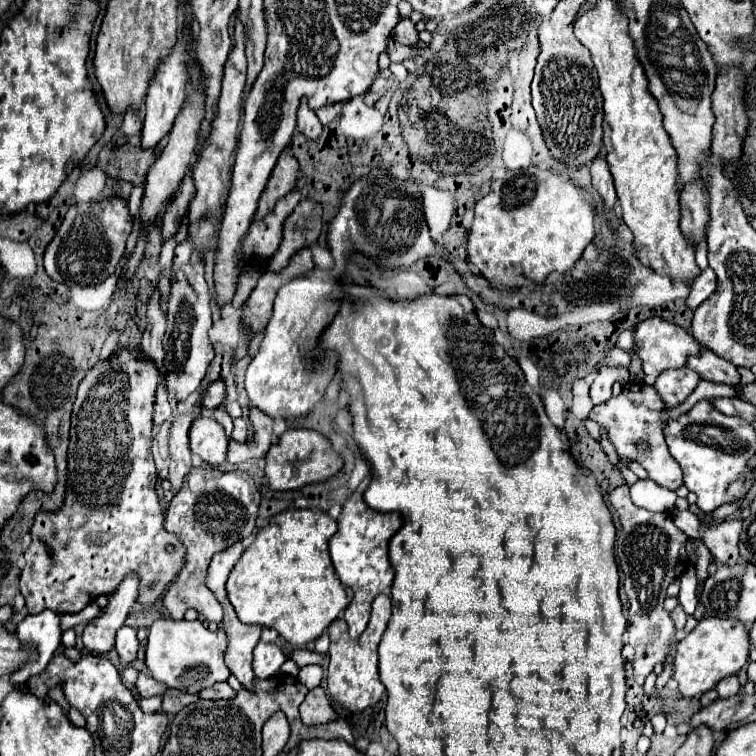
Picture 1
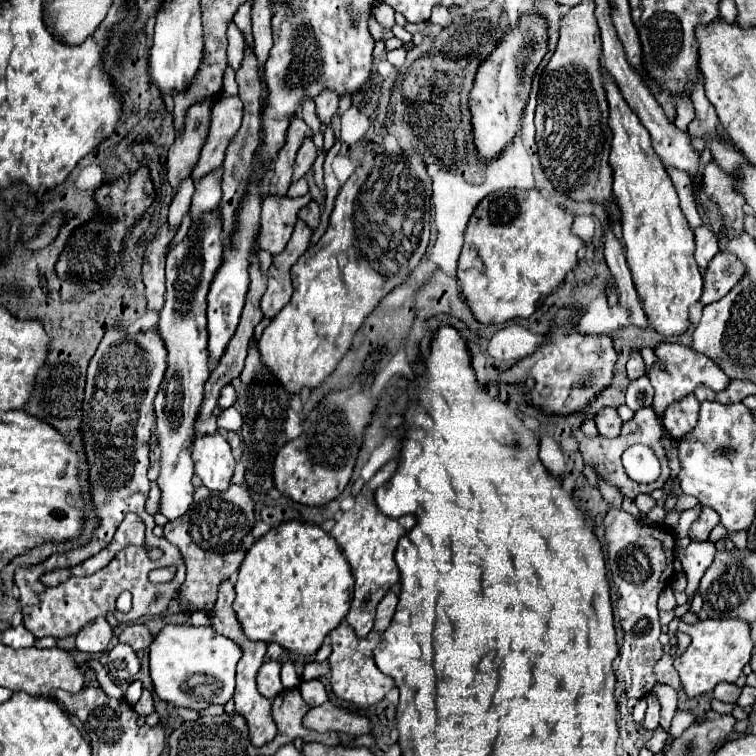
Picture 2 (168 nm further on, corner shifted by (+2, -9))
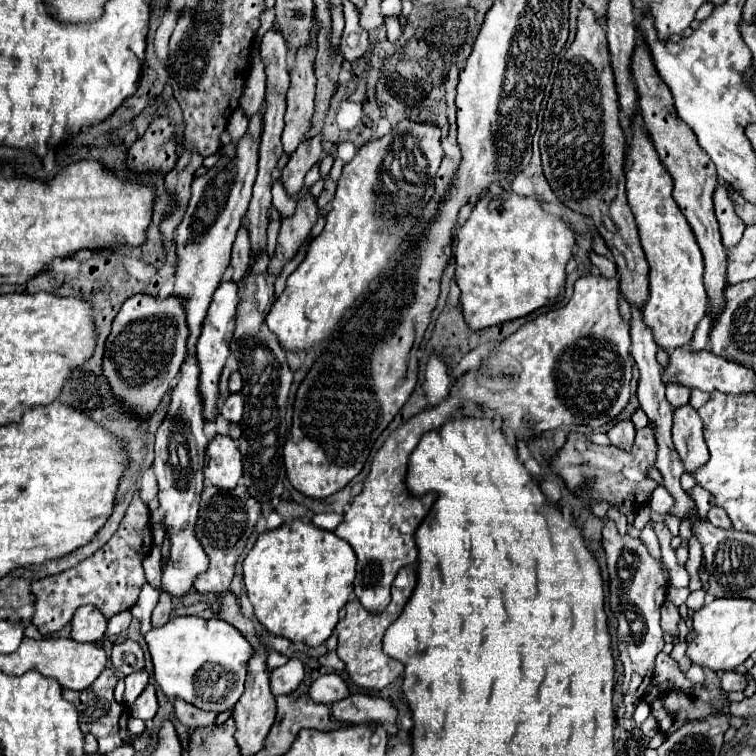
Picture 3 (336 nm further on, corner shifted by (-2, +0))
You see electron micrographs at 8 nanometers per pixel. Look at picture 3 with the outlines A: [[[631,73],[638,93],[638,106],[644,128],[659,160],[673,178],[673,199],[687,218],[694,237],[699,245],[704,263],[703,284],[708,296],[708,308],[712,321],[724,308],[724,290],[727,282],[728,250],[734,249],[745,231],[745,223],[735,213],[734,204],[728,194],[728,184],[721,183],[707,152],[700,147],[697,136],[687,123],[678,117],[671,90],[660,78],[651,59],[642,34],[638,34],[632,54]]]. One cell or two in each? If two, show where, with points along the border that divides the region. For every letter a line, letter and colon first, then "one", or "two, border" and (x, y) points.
A: two, border (719, 181), (712, 195), (713, 210), (719, 227), (721, 242), (727, 250)

